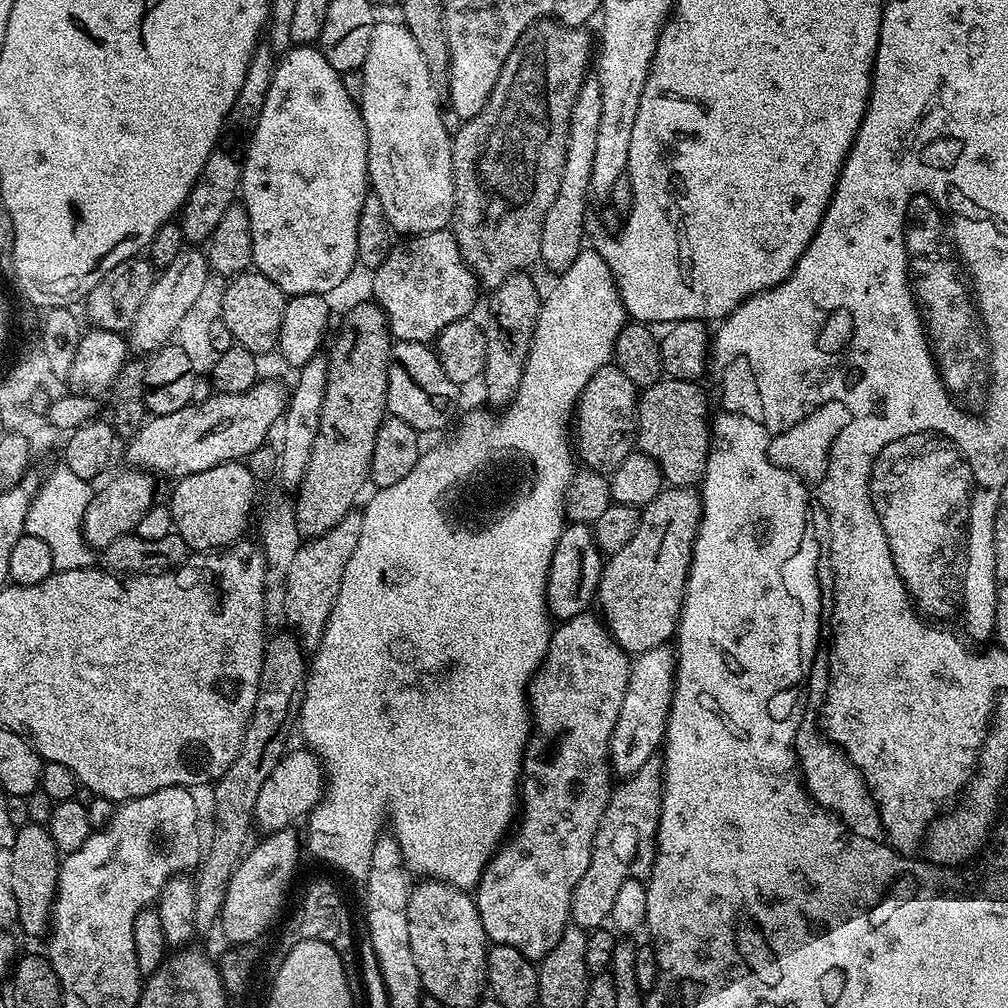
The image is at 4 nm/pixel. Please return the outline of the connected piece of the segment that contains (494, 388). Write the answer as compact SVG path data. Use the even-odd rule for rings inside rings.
M517 274L507 279L500 288L495 289L494 296L496 298L492 302L492 321L486 324L486 350L488 353L485 358L482 383L485 384L484 392L488 395L489 402L496 407L496 410L503 410L512 403L522 386L522 374L526 370L530 346L534 342L534 326L538 326L542 292L536 289L535 282L528 277L528 274Z

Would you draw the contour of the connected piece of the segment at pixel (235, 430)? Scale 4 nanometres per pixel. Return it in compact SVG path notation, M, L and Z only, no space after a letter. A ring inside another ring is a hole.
M267 378L242 394L214 394L206 402L176 410L174 414L152 416L140 433L129 439L128 460L133 469L179 478L189 476L228 460L243 461L250 453L269 443L272 427L281 423L286 411L286 392Z

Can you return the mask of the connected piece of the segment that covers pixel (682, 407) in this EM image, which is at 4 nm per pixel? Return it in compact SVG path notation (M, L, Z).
M662 378L638 396L635 443L650 457L673 488L692 488L704 479L708 450L712 447L710 404L699 383Z

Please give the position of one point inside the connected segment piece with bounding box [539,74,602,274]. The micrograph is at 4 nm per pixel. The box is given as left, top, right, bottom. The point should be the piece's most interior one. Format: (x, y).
(563, 238)

